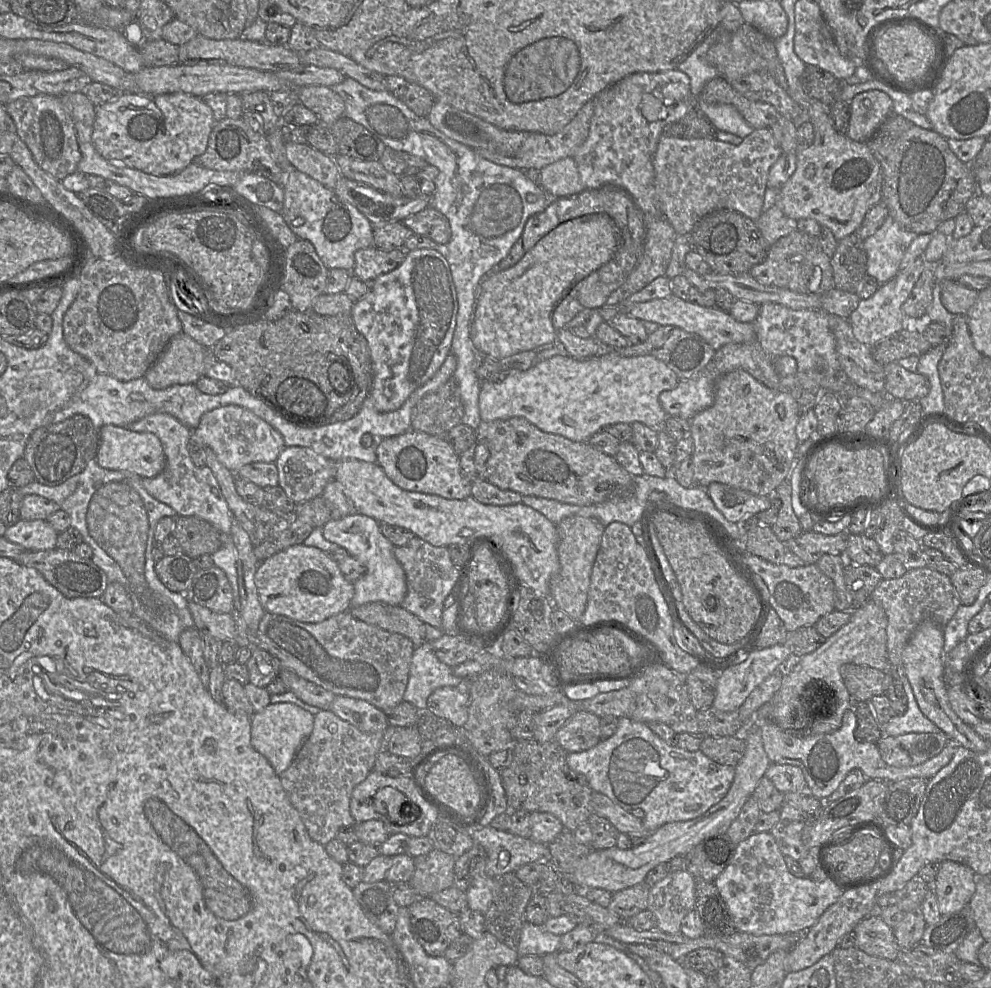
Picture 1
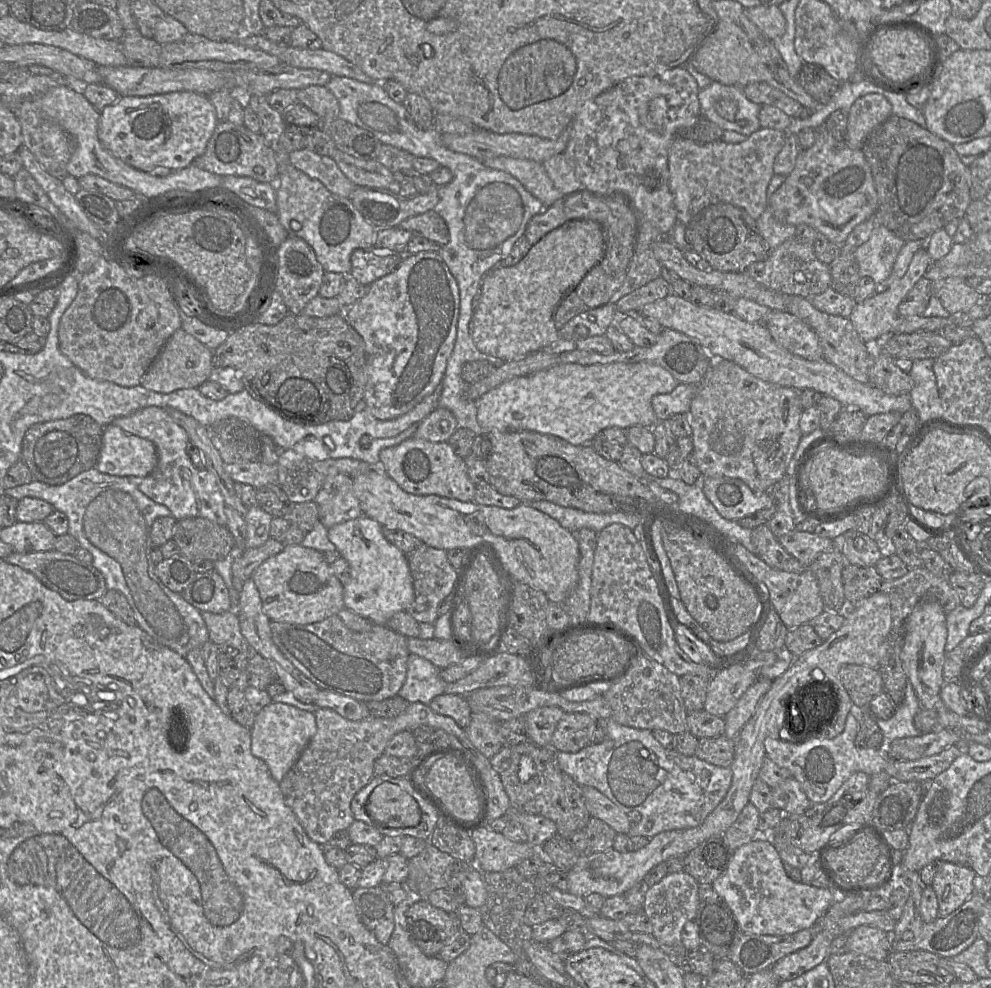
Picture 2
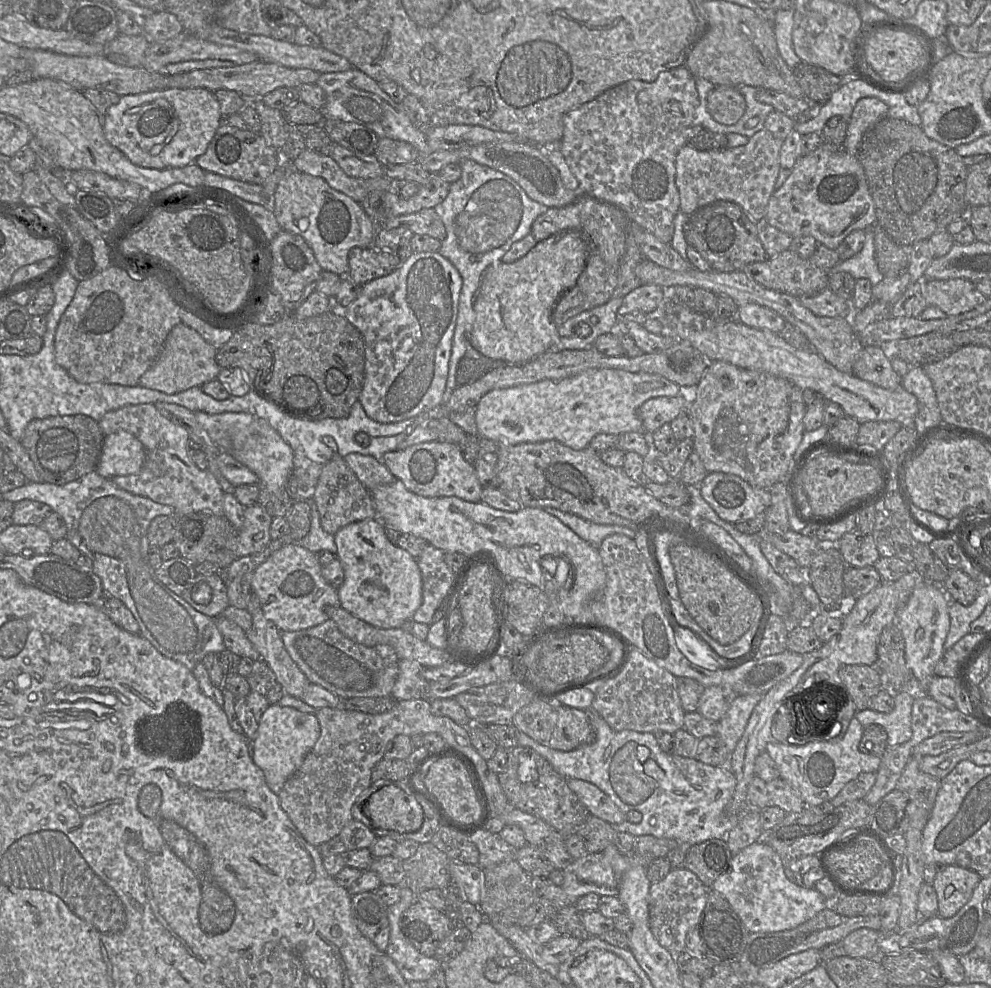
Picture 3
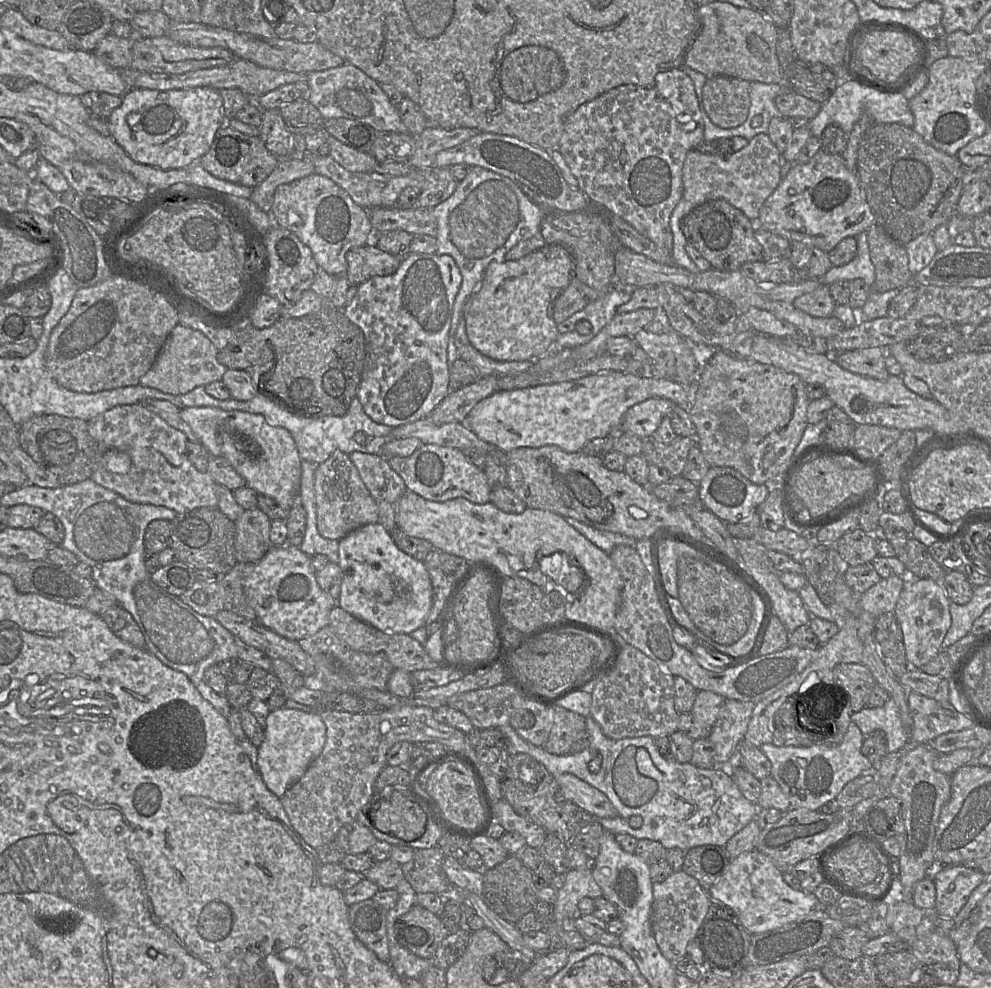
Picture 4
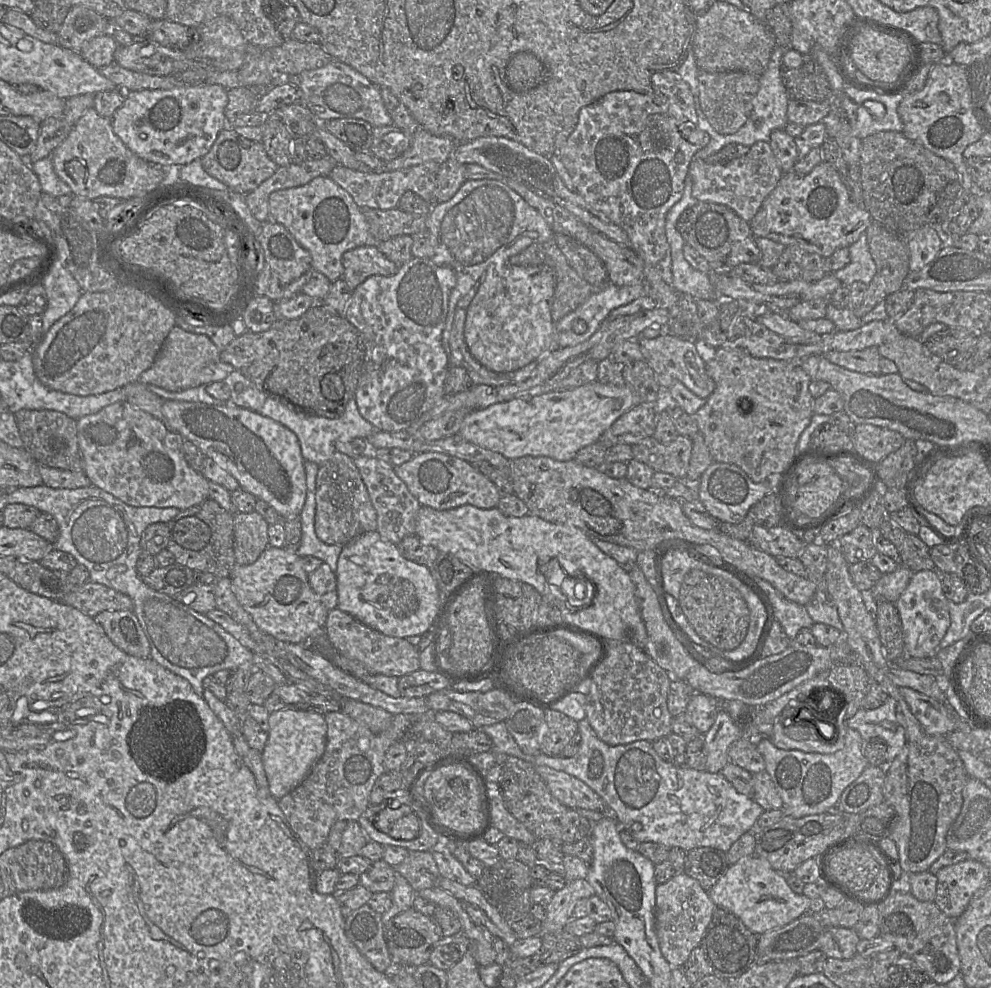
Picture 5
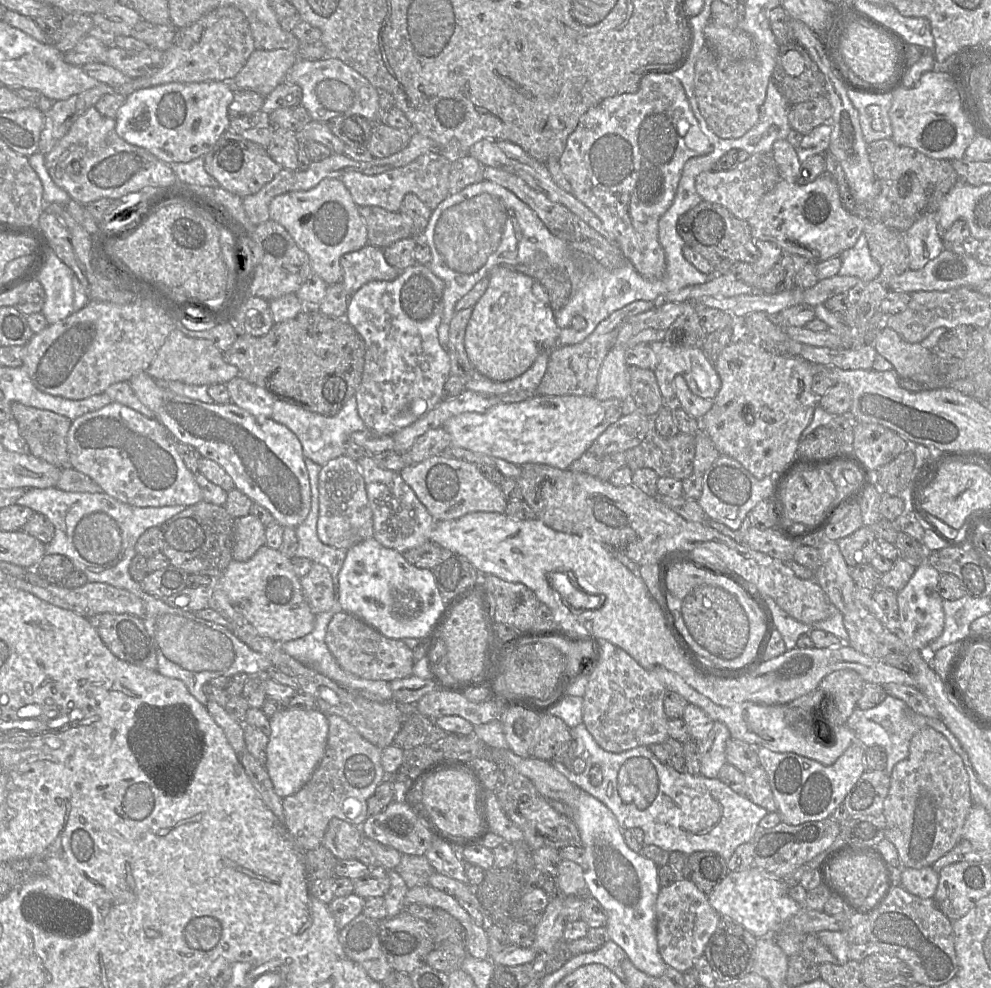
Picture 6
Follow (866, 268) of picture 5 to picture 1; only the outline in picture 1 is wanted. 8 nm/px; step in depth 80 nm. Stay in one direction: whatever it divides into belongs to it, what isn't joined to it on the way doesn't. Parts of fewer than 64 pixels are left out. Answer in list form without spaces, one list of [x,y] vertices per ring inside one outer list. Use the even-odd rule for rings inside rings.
[[[888,215],[881,227],[863,242],[867,253],[867,275],[874,277],[879,285],[894,278],[900,271],[906,249],[917,236],[904,230]]]

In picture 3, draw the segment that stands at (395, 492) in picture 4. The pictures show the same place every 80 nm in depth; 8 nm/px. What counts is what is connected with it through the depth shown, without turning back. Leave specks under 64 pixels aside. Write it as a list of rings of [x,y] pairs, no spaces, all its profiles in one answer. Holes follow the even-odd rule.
[[[350,453],[343,458],[358,480],[369,491],[377,486],[390,484],[397,479],[383,462],[372,456]]]

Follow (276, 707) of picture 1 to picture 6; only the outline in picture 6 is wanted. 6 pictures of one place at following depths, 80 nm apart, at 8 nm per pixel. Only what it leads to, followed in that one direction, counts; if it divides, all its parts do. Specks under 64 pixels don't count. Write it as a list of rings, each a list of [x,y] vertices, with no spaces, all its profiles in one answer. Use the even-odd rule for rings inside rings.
[[[284,709],[270,718],[271,734],[265,768],[276,794],[284,799],[297,793],[322,761],[328,743],[329,723],[320,710]]]

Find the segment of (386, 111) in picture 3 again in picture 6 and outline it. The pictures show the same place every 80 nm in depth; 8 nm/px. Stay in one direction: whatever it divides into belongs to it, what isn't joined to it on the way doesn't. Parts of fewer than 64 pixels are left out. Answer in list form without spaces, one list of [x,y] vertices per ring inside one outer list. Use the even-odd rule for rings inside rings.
[[[338,58],[298,59],[289,71],[292,83],[302,90],[301,105],[313,121],[327,123],[331,118],[358,114],[372,124],[380,123],[379,91],[361,74]]]

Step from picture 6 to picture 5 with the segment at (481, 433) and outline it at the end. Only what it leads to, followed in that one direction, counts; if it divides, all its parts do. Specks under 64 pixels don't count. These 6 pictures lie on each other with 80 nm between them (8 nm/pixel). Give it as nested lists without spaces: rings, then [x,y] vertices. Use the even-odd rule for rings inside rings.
[[[596,380],[570,390],[550,391],[471,411],[457,434],[508,460],[545,456],[564,462],[574,459],[580,449],[596,443],[621,415],[637,404],[638,397],[628,386]]]

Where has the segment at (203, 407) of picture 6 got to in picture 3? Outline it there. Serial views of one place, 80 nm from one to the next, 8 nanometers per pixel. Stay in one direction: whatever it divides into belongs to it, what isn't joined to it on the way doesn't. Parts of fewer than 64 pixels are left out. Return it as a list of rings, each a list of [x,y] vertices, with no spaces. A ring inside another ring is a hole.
[[[197,411],[194,414],[199,425],[206,430],[221,451],[227,452],[257,475],[259,487],[264,487],[272,493],[286,490],[293,469],[294,452],[264,419],[242,412],[210,415]]]

